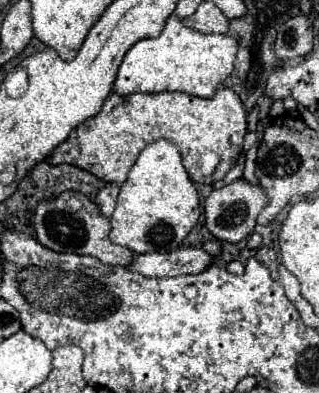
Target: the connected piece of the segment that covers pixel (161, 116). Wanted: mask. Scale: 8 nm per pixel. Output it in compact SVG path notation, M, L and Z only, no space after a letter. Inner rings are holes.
M220 87L213 99L201 99L187 93L169 95L163 93L135 93L129 97L121 97L111 93L105 99L103 109L75 127L69 137L57 145L51 155L51 163L69 163L77 165L95 177L107 183L123 183L127 179L129 169L137 161L137 155L153 141L167 139L179 147L183 157L183 165L189 173L191 181L211 183L211 175L203 175L201 171L201 155L215 153L219 161L233 157L237 161L243 151L243 139L247 135L247 113L233 89Z

